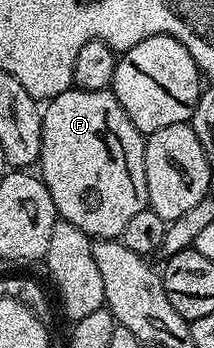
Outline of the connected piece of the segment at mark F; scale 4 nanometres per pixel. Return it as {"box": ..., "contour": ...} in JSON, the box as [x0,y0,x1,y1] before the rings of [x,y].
{"box":[38,87,148,239],"contour":[[[73,87],[64,93],[59,93],[57,97],[53,97],[51,101],[47,102],[42,109],[42,151],[40,152],[40,160],[38,162],[38,173],[45,187],[50,191],[50,199],[54,199],[54,207],[59,220],[74,223],[74,227],[78,227],[87,237],[93,239],[119,238],[120,233],[126,231],[126,223],[130,223],[130,219],[134,215],[138,215],[138,211],[148,208],[146,163],[144,162],[145,140],[145,134],[140,133],[138,127],[134,127],[134,123],[130,123],[130,115],[126,115],[126,111],[122,111],[122,103],[118,103],[116,96],[108,89],[86,91],[85,89]]]}

